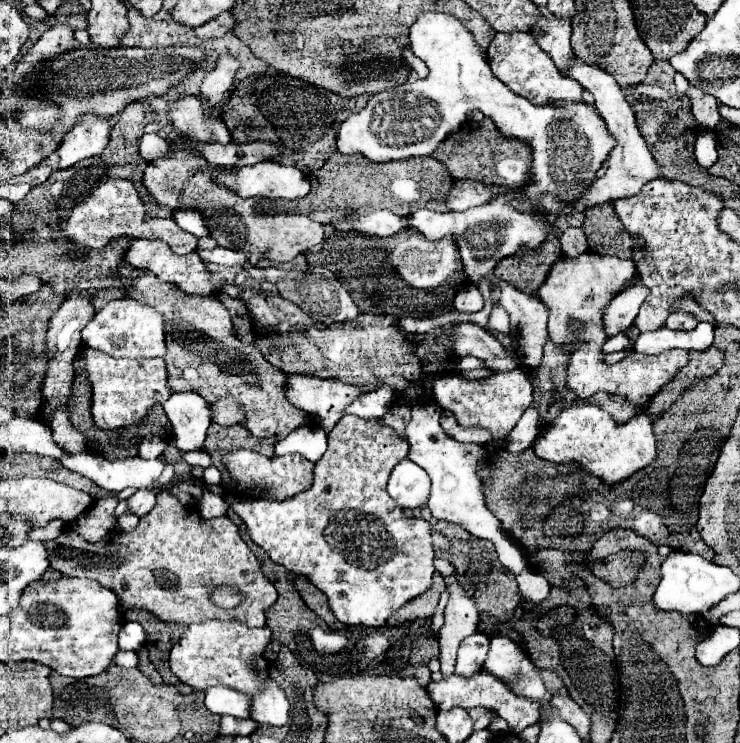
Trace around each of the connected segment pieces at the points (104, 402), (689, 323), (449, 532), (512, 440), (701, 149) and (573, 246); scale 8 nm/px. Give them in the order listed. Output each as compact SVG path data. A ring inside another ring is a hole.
M82 346L88 382L92 384L93 421L100 430L118 430L140 422L154 404L164 404L170 398L168 380L164 374L162 358L122 358L116 360L100 350Z
M674 312L668 316L666 320L666 326L670 330L692 330L696 328L696 318L692 314L686 314L686 312Z
M438 522L440 532L444 532L448 538L458 538L458 540L470 540L472 534L464 532L464 528L460 528L460 524L448 524L448 522Z
M528 408L524 416L518 420L510 436L506 438L506 450L508 452L522 452L532 446L538 434L538 414L534 408Z
M702 131L698 133L696 140L696 160L702 166L712 166L714 164L714 152L717 146L716 135L713 131Z
M566 228L560 236L560 244L562 244L564 256L570 256L570 258L584 254L588 250L588 242L582 228Z

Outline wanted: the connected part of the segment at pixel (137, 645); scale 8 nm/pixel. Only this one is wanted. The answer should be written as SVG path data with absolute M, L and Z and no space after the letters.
M126 622L120 630L120 650L140 650L144 646L144 628L140 622Z

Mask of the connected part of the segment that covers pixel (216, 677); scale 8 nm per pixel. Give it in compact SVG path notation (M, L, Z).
M204 620L190 624L184 636L172 648L172 672L188 686L206 690L210 686L234 688L252 698L250 718L264 726L284 726L288 720L290 704L284 690L254 666L254 660L264 654L270 642L270 630L248 628L236 620Z

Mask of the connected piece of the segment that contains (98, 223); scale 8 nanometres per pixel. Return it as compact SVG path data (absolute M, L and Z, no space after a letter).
M108 180L106 184L100 184L92 196L84 198L78 206L74 206L74 210L70 212L70 218L66 222L66 226L62 228L64 236L68 236L70 240L90 246L90 248L102 248L106 246L110 240L120 238L120 236L128 236L128 238L158 238L164 240L176 254L188 254L192 250L196 250L196 236L192 236L190 232L184 232L176 220L172 218L150 218L144 220L142 218L142 202L140 196L136 192L136 188L132 186L130 180Z

